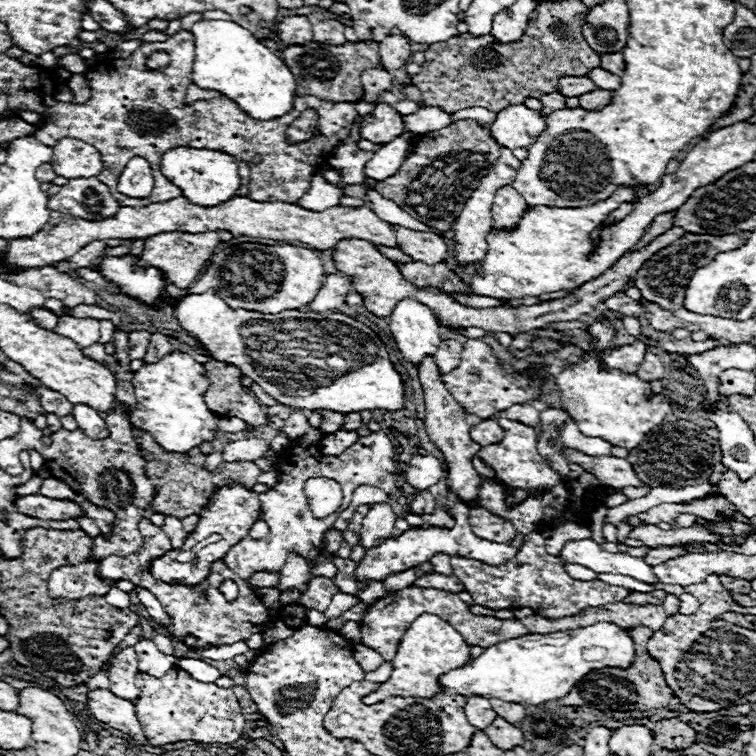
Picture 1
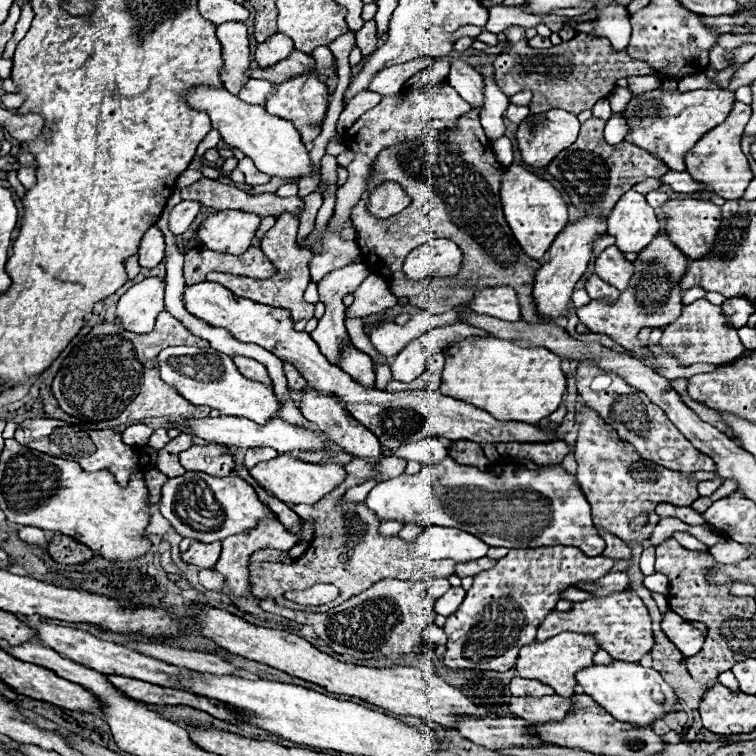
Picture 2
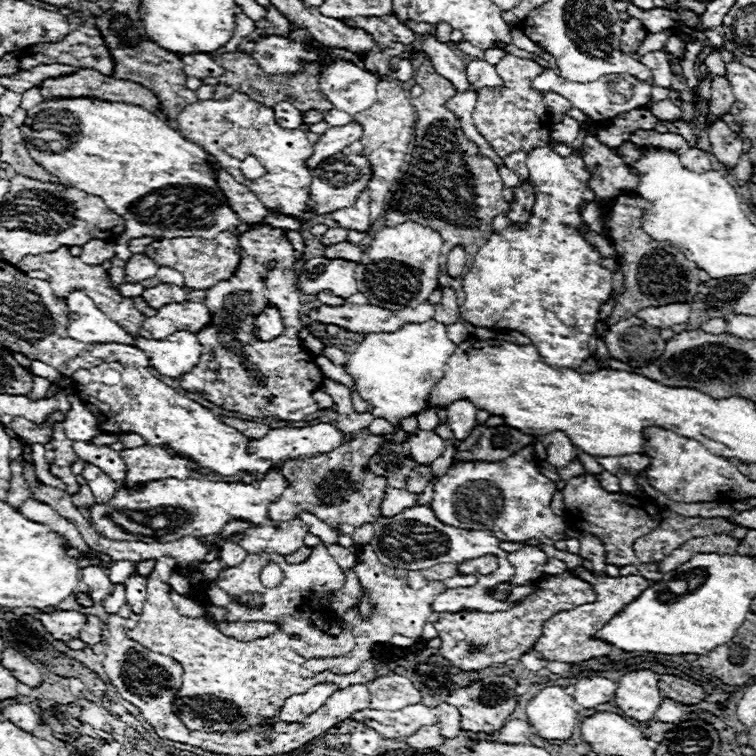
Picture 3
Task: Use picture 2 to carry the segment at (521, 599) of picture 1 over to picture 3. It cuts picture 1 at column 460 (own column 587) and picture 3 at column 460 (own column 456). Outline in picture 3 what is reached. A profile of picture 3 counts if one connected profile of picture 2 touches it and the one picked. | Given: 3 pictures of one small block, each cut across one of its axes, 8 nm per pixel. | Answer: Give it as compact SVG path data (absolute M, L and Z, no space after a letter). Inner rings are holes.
M564 572L556 576L546 576L534 582L536 592L524 596L516 606L506 612L480 612L480 610L460 610L442 612L440 620L434 622L438 638L442 640L440 654L450 660L460 670L484 670L490 666L504 664L506 660L520 658L526 654L542 634L542 624L562 610L572 610L582 604L596 600L592 584L582 578Z

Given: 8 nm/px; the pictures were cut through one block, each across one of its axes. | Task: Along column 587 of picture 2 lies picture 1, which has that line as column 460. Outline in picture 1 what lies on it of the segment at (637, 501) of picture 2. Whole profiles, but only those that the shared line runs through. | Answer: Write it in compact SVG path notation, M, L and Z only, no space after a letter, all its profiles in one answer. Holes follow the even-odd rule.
M426 356L424 360L420 360L418 380L424 388L424 400L426 400L426 420L424 420L426 432L432 438L432 442L442 450L442 454L446 458L448 486L458 498L472 502L474 494L478 494L478 486L480 486L480 476L472 468L472 456L480 450L480 446L470 438L470 432L468 432L470 426L464 420L464 410L454 400L454 396L446 390L444 382L442 382L442 374L440 374L436 362L434 362L434 356Z

